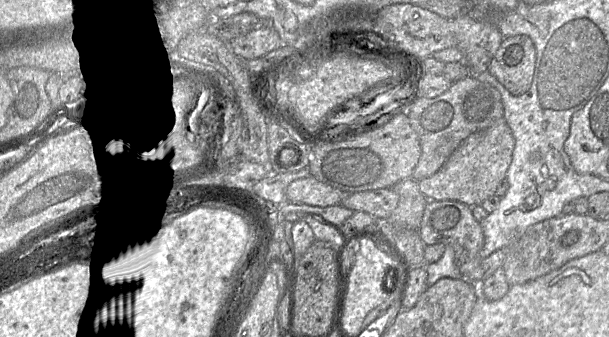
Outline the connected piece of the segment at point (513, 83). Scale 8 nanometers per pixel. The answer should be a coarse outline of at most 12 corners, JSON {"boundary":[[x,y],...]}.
{"boundary":[[505,37],[488,71],[512,95],[533,82],[537,51]]}

